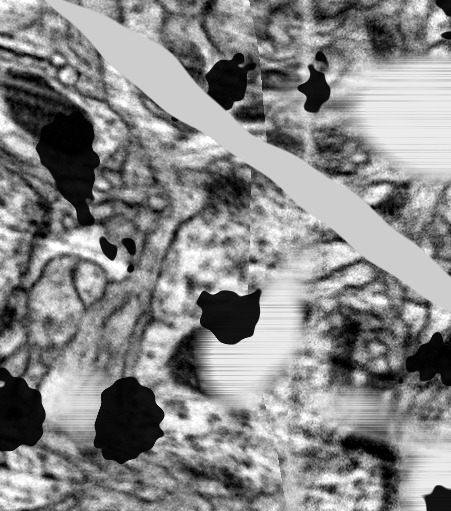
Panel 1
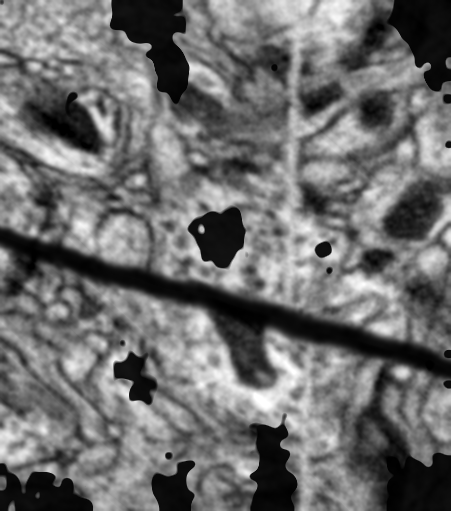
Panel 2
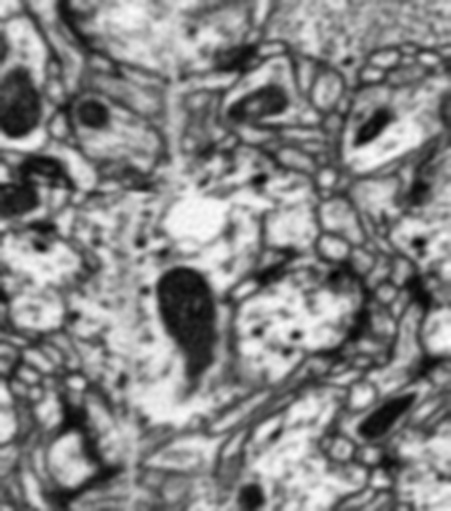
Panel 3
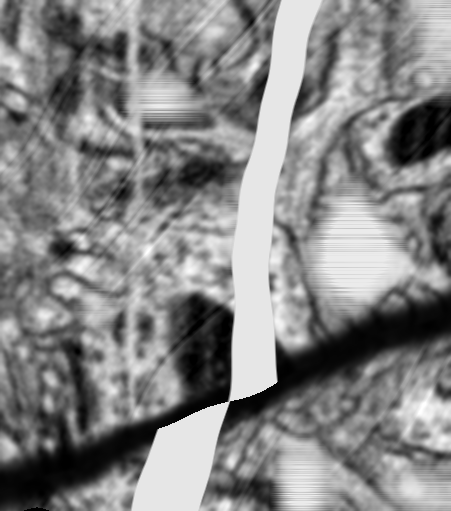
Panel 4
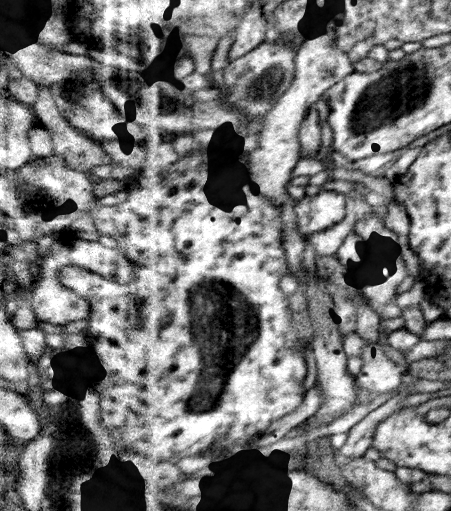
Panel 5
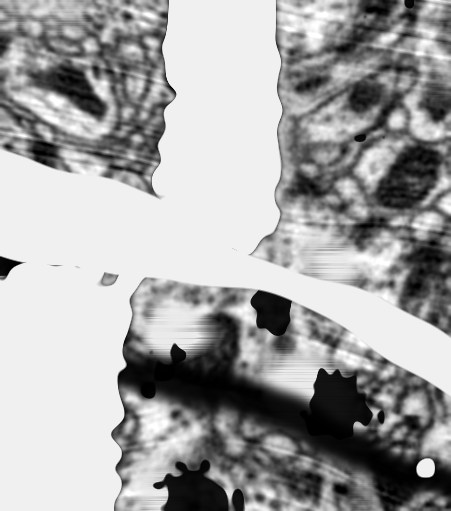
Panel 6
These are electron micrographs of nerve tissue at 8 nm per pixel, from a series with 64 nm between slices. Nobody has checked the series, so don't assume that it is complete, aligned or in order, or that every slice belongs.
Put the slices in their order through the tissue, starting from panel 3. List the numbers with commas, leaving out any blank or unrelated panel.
3, 6, 2, 5, 4, 1

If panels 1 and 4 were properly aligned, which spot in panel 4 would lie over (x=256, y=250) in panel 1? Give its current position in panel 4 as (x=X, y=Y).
(x=165, y=264)

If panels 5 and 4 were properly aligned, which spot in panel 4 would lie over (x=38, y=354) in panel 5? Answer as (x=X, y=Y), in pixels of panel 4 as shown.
(x=24, y=375)

